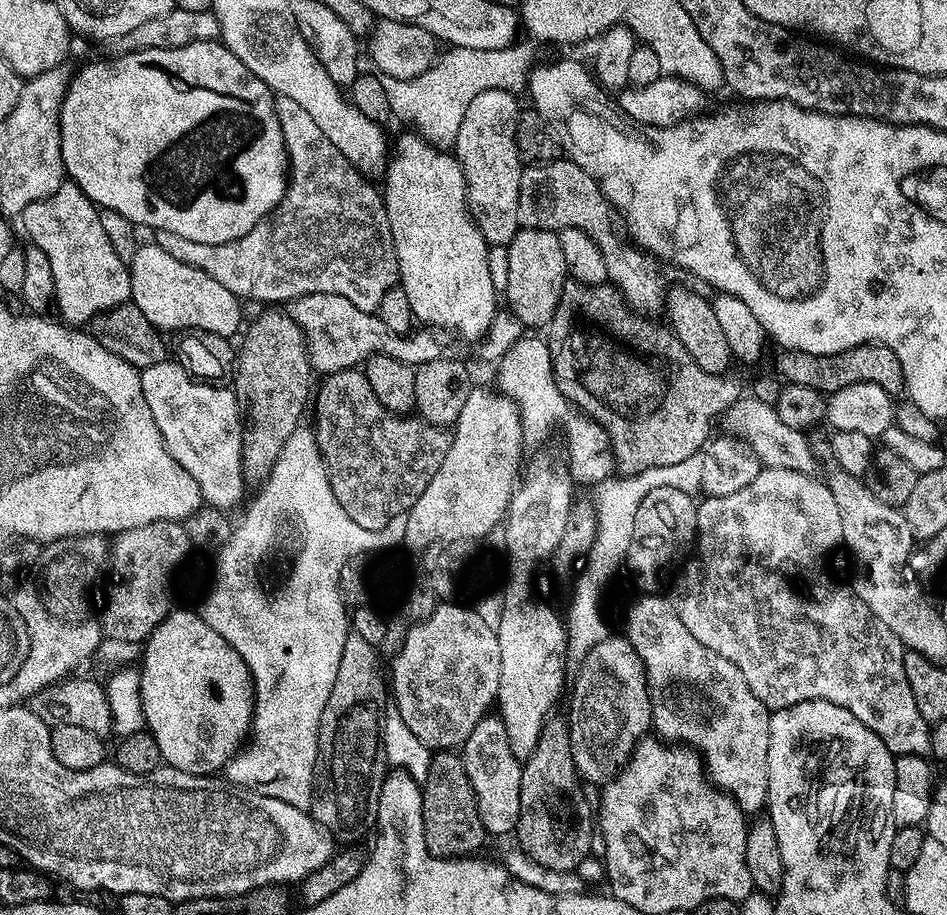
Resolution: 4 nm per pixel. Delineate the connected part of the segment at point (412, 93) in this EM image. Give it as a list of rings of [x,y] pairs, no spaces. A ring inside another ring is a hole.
[[[523,42],[502,50],[470,50],[449,47],[422,74],[409,80],[390,78],[390,74],[376,72],[378,82],[390,98],[390,110],[398,121],[405,120],[419,135],[435,148],[451,149],[458,138],[458,126],[466,115],[466,106],[482,94],[482,90],[506,90],[520,94],[528,87],[528,73],[534,67],[532,52]]]

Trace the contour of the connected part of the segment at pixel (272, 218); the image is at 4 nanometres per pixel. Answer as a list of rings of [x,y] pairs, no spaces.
[[[276,96],[276,113],[288,155],[288,188],[280,207],[234,242],[190,242],[182,234],[162,230],[155,244],[178,262],[210,274],[244,302],[261,300],[264,306],[280,306],[300,296],[338,294],[350,298],[358,310],[376,312],[382,294],[397,287],[400,279],[381,189],[346,162],[342,150],[322,134],[294,98]]]

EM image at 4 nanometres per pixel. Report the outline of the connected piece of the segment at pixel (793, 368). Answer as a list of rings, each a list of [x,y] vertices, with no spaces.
[[[859,344],[850,350],[842,350],[838,354],[806,354],[787,350],[779,354],[781,356],[776,360],[777,370],[775,371],[790,384],[810,386],[812,390],[825,394],[843,390],[851,383],[862,382],[882,386],[884,391],[891,394],[905,391],[902,362],[898,362],[898,354],[894,354],[894,350],[890,350],[885,344]]]

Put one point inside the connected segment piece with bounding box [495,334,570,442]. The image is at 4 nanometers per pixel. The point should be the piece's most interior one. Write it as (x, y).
(526, 375)

